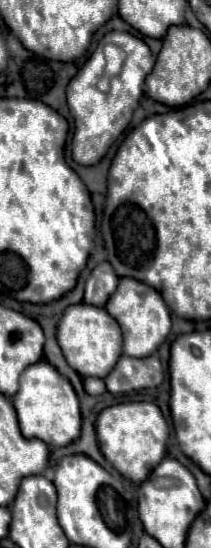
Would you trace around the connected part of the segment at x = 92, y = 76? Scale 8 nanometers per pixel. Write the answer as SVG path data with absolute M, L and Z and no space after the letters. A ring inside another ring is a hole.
M108 32L78 74L66 88L68 106L76 122L72 138L72 158L78 164L98 164L116 138L126 130L138 102L144 95L143 86L154 67L155 57L148 45L128 32Z

